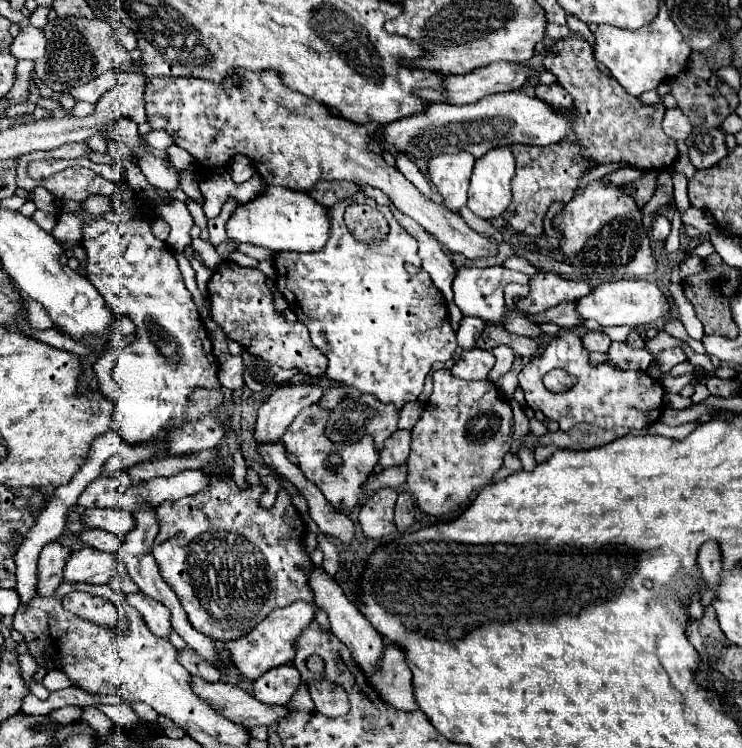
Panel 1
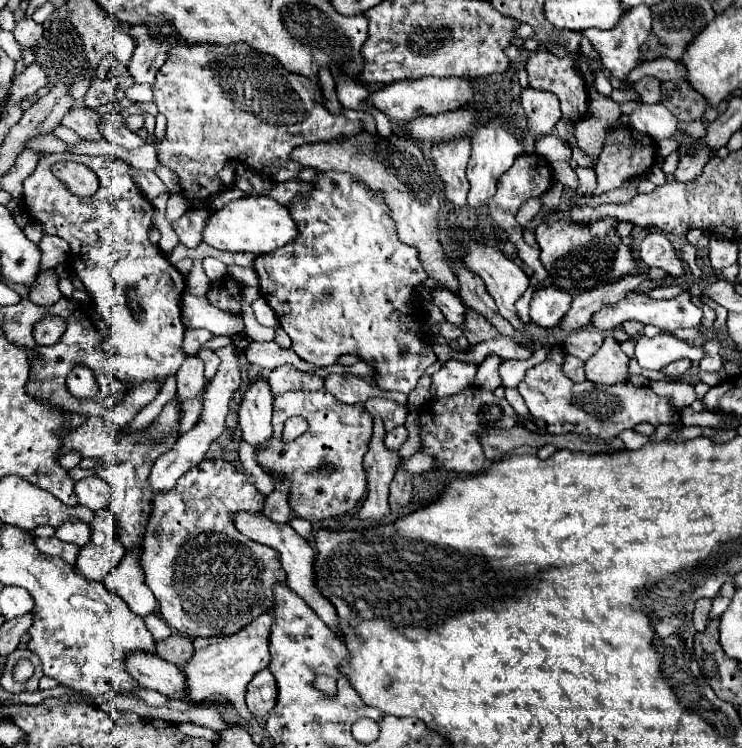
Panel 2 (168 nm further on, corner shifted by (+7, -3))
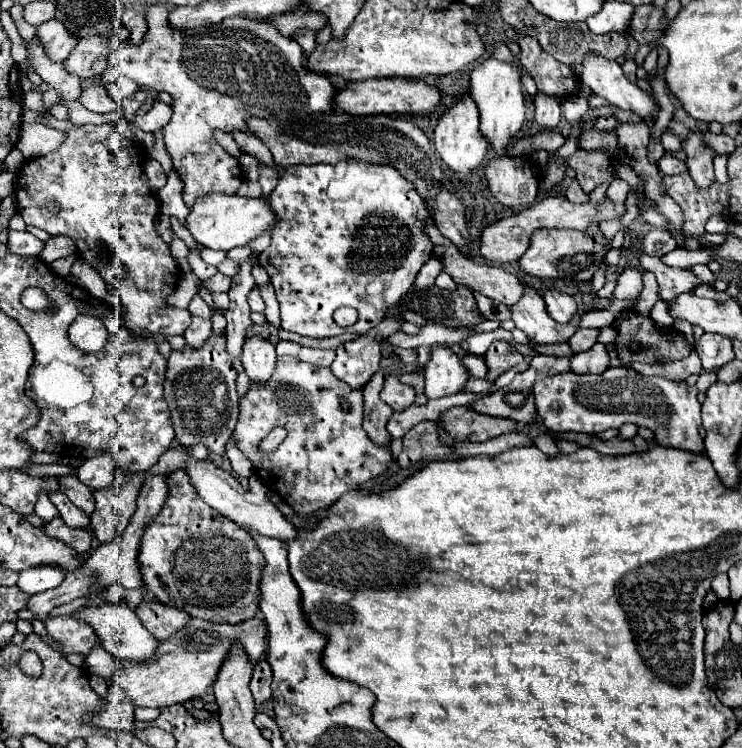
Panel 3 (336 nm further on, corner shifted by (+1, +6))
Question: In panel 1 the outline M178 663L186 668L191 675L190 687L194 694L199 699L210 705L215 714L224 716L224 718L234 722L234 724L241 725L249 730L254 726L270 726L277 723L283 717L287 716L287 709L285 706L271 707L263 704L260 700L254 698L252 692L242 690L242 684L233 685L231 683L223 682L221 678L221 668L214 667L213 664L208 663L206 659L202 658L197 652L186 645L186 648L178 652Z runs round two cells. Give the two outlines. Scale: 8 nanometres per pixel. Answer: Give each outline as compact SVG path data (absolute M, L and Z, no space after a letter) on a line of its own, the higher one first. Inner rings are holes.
M186 645L186 648L178 652L178 663L186 668L187 672L193 676L199 676L210 682L218 682L221 678L221 668L214 667L202 658L197 652Z
M191 675L190 687L199 699L210 705L215 714L249 730L254 726L270 726L287 716L285 706L271 707L254 698L252 692L242 690L242 684L210 682Z

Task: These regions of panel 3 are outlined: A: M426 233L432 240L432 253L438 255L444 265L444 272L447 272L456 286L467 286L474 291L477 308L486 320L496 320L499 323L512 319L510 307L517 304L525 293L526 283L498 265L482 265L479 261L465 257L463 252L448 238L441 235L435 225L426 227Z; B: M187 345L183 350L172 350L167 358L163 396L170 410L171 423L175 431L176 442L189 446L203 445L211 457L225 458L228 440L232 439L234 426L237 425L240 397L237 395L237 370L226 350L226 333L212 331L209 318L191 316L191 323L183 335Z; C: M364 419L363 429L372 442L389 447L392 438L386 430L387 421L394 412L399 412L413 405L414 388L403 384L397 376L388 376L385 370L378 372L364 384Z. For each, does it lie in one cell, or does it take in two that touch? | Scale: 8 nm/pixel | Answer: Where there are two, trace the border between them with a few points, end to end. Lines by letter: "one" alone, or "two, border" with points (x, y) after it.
A: two, border (474, 292), (478, 291), (509, 307)
B: two, border (212, 331), (201, 347), (192, 348), (187, 345)
C: two, border (388, 376), (382, 383), (379, 398), (394, 411)

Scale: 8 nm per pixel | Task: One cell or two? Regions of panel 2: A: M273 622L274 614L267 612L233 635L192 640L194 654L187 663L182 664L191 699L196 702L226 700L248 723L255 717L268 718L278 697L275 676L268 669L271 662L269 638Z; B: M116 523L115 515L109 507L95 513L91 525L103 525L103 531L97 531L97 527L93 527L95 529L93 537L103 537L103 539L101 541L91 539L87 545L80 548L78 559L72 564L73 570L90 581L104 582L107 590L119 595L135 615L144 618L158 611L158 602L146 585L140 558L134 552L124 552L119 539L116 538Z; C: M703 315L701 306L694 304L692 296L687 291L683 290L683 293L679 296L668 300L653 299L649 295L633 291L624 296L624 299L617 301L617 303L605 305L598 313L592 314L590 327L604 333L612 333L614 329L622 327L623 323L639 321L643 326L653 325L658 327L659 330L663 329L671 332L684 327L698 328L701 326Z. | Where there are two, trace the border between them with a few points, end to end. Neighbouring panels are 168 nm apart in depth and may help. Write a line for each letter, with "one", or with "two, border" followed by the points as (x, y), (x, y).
A: two, border (267, 668), (263, 668), (245, 688), (245, 706), (254, 717)
B: two, border (126, 553), (106, 575), (103, 579), (104, 581)
C: one

